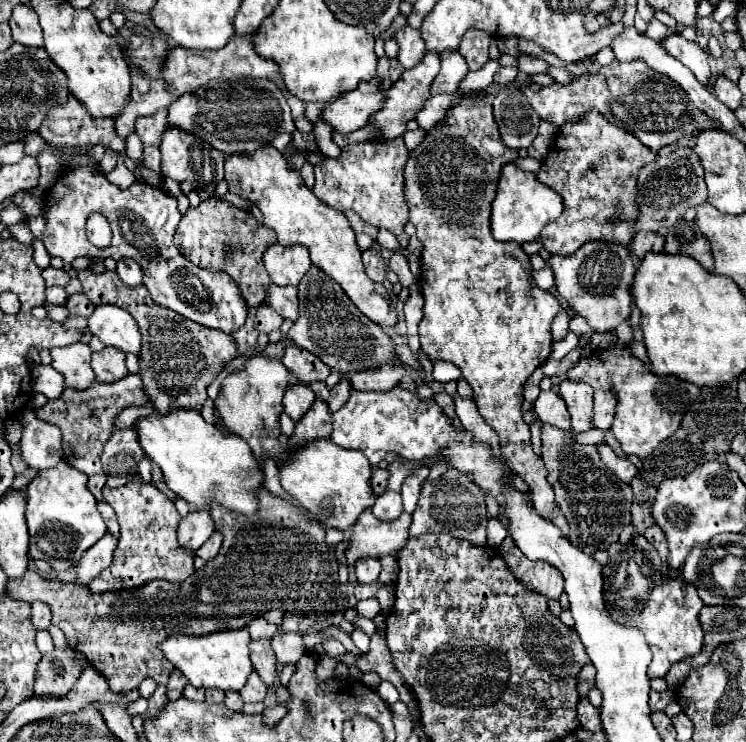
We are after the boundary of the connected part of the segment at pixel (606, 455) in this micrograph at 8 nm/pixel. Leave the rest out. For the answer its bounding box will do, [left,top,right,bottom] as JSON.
[600,445,638,483]

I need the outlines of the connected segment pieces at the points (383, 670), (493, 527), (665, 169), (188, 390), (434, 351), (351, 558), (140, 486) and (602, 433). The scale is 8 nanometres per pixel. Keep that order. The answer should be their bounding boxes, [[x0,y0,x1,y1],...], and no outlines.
[[356,631,420,725],[488,517,508,547],[634,131,708,231],[78,269,236,413],[404,91,568,537],[346,509,412,563],[90,475,194,593],[574,429,608,443]]

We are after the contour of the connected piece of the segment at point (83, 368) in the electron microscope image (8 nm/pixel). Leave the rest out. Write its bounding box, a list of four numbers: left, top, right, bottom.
[52,343,94,389]

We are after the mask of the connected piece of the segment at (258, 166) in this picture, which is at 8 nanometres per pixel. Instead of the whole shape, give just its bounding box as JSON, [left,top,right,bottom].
[224,145,396,327]

